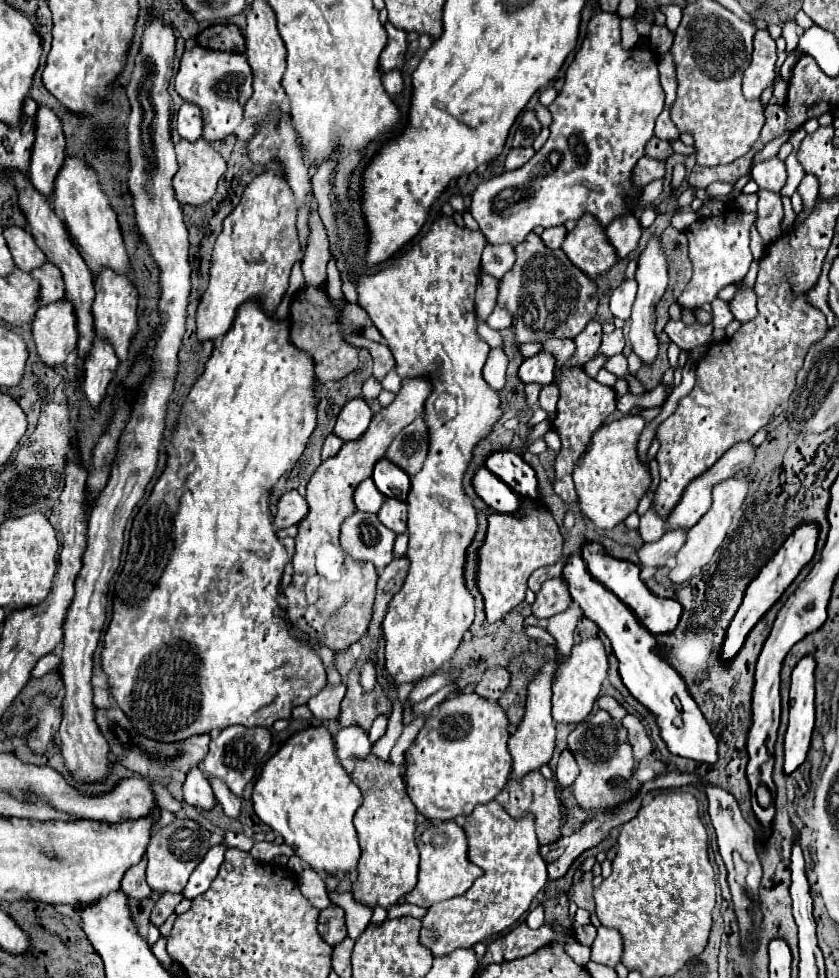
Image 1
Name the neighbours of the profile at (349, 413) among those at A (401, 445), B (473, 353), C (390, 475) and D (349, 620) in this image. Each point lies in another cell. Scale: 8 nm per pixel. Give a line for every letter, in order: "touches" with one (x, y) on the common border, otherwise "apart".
A: apart
B: apart
C: apart
D: touches (363, 432)

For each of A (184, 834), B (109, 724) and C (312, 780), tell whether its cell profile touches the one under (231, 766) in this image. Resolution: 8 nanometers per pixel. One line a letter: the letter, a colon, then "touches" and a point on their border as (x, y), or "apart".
A: apart
B: touches (208, 750)
C: touches (259, 768)

